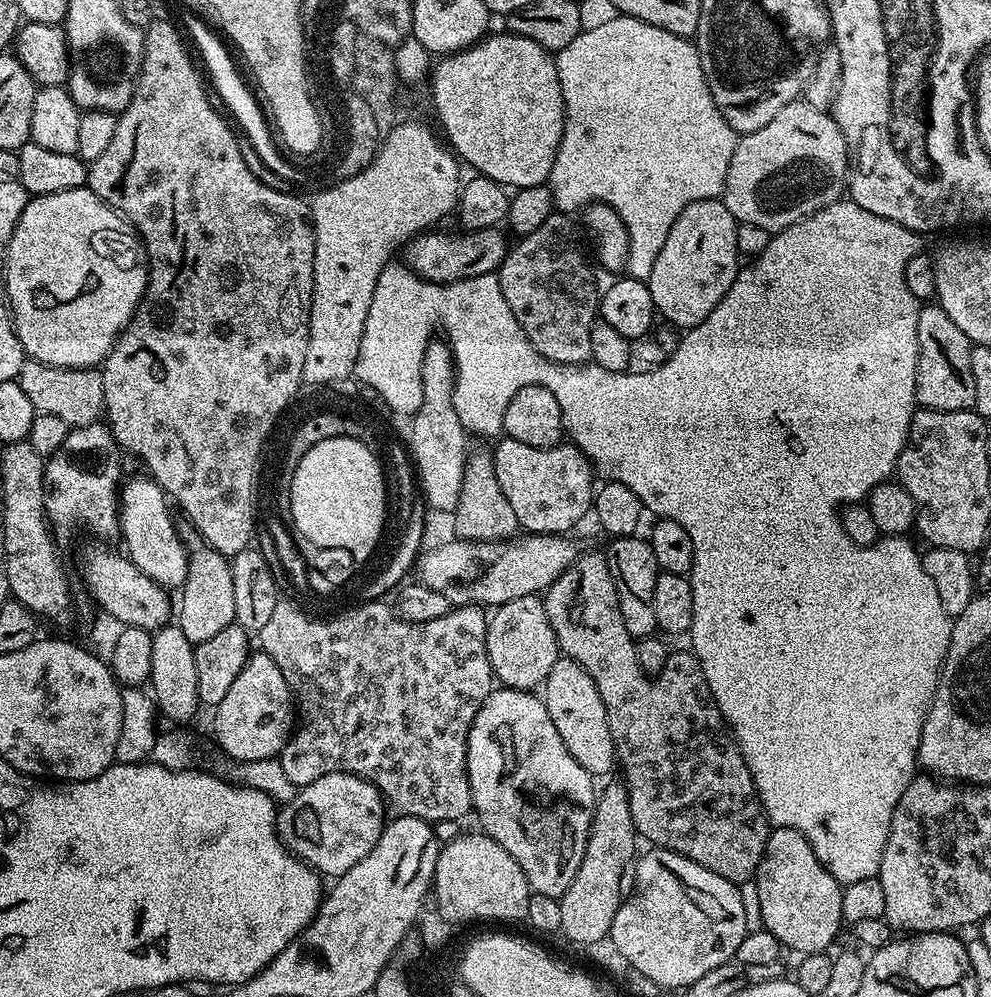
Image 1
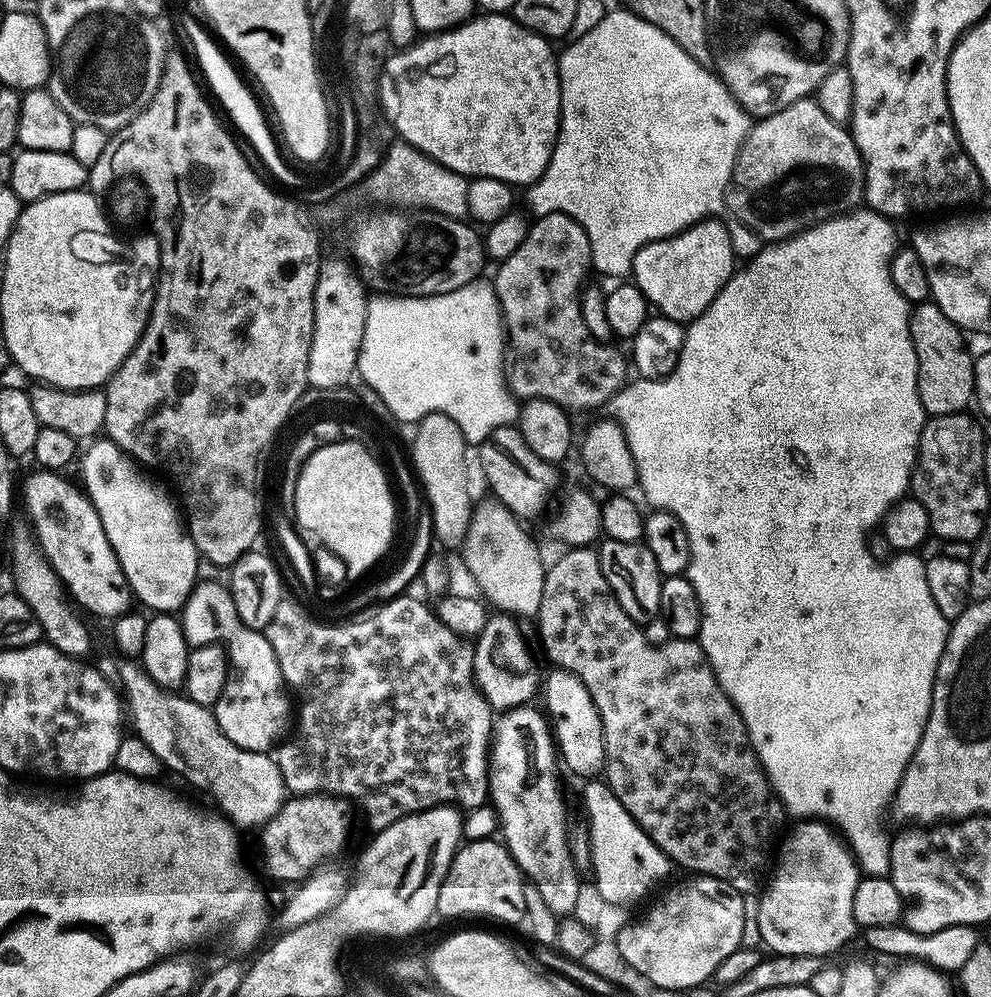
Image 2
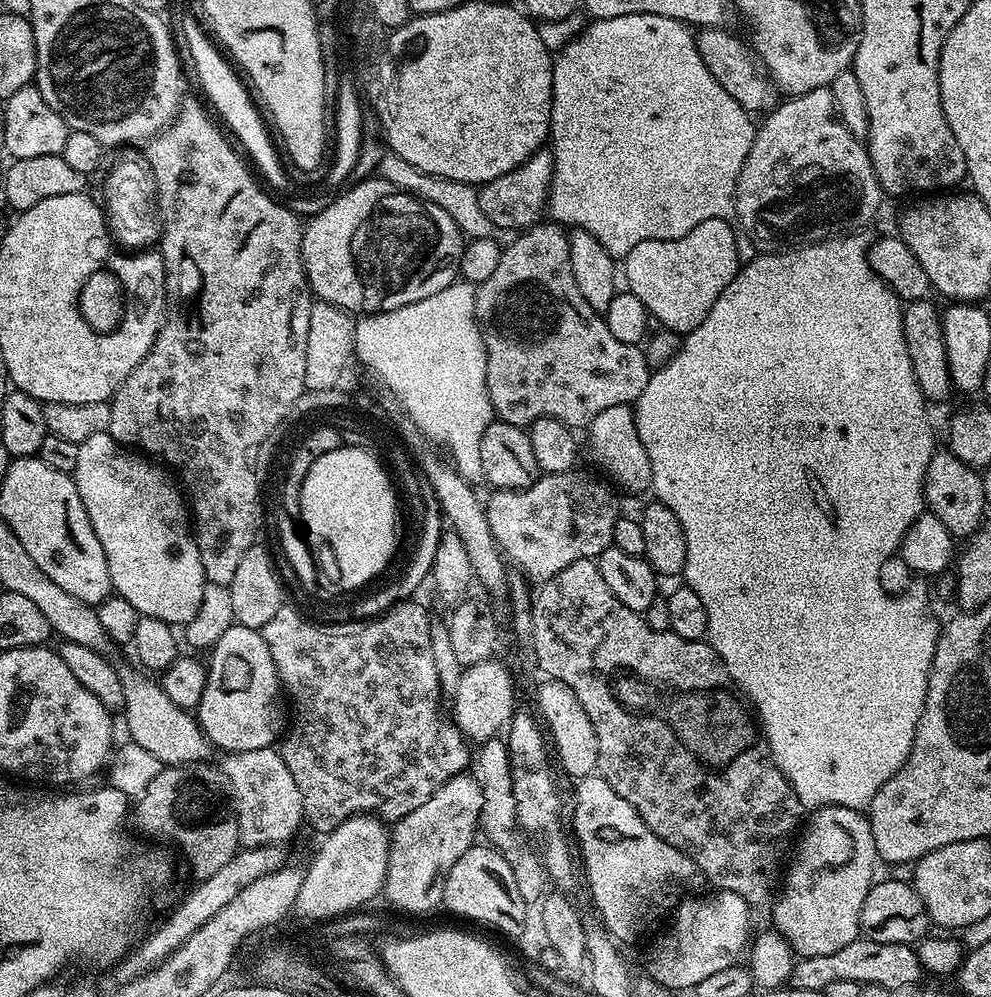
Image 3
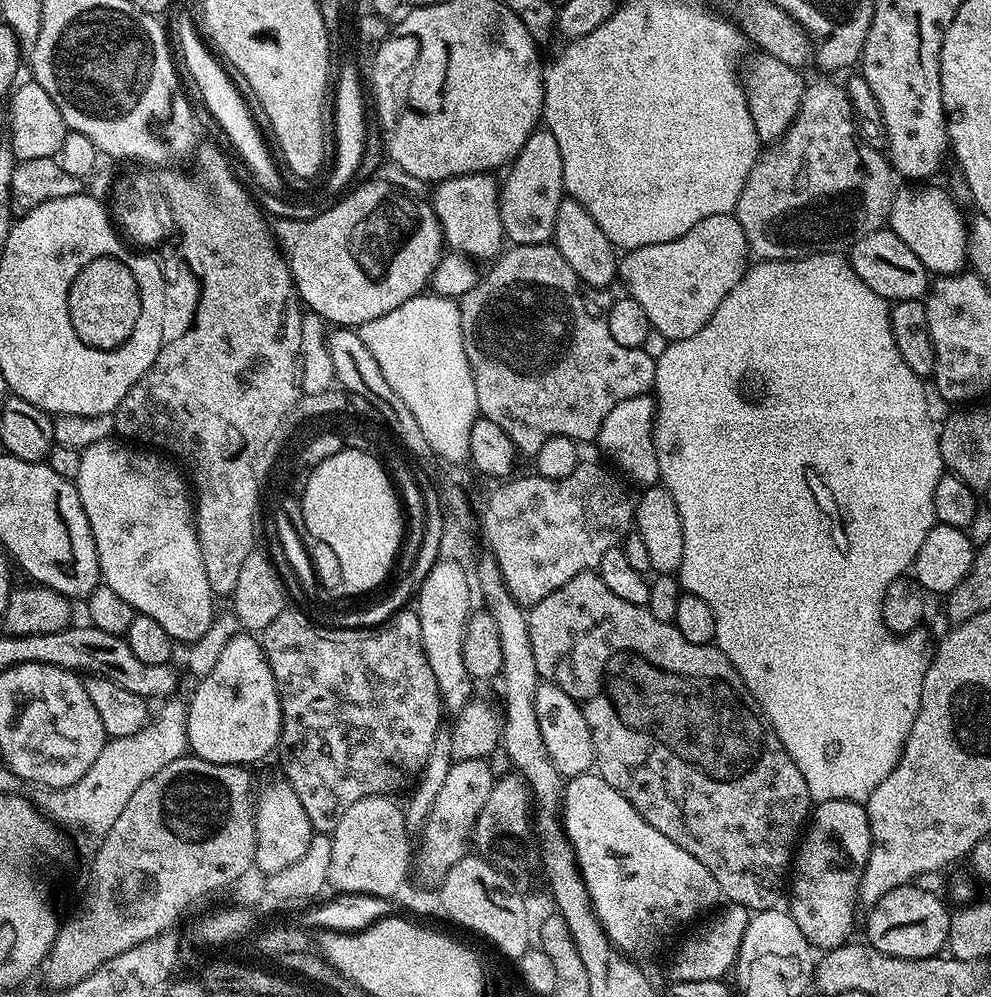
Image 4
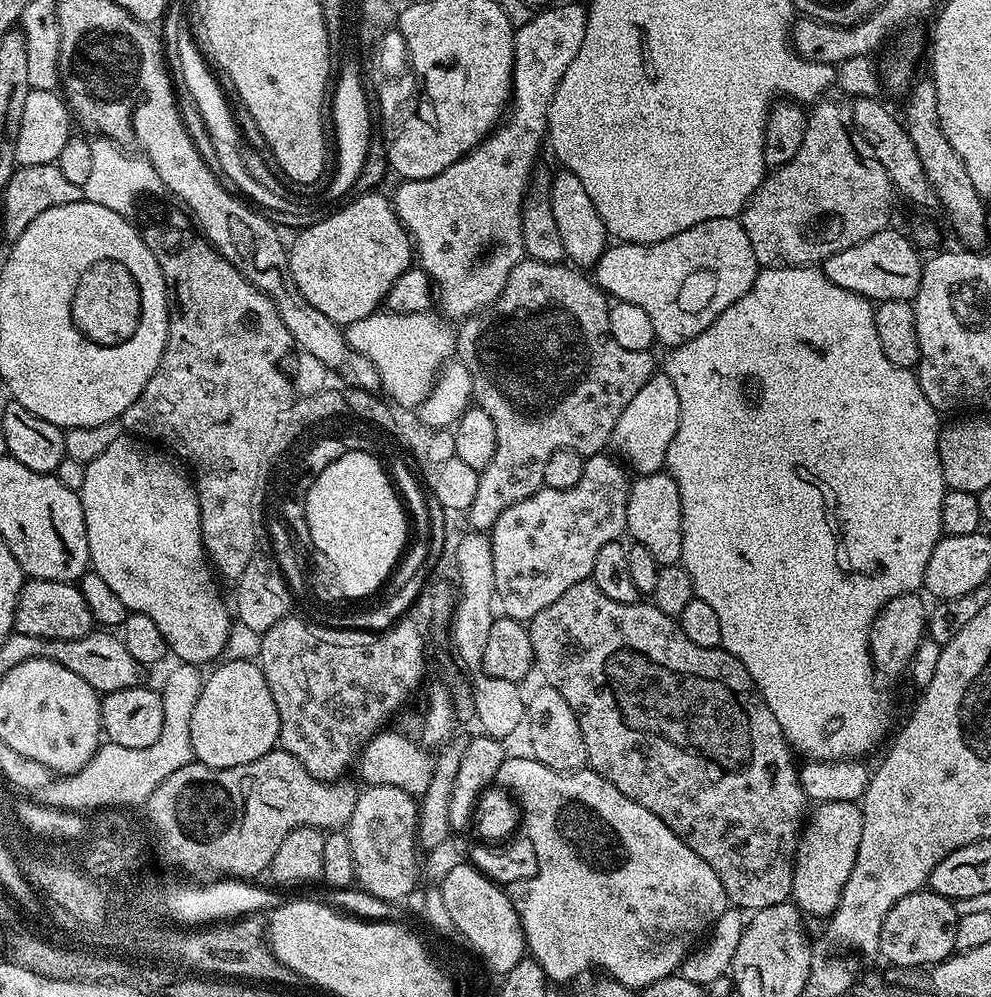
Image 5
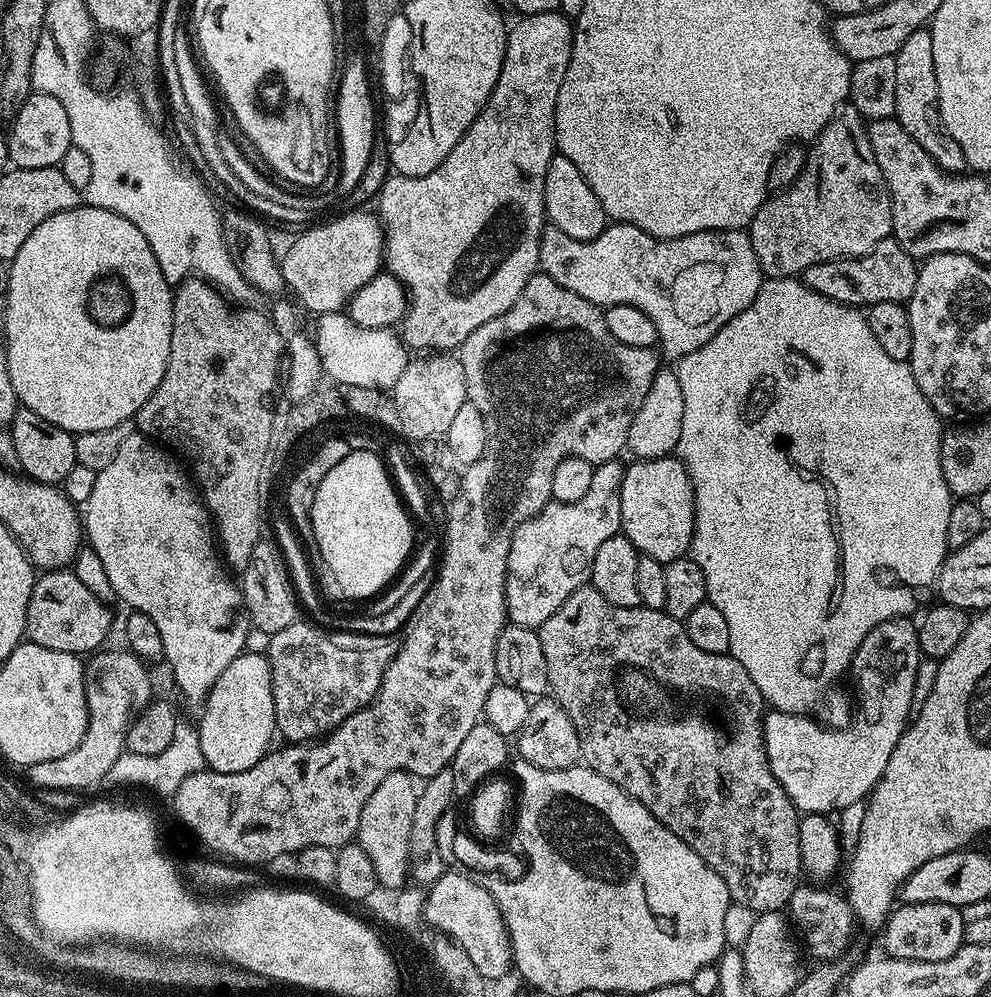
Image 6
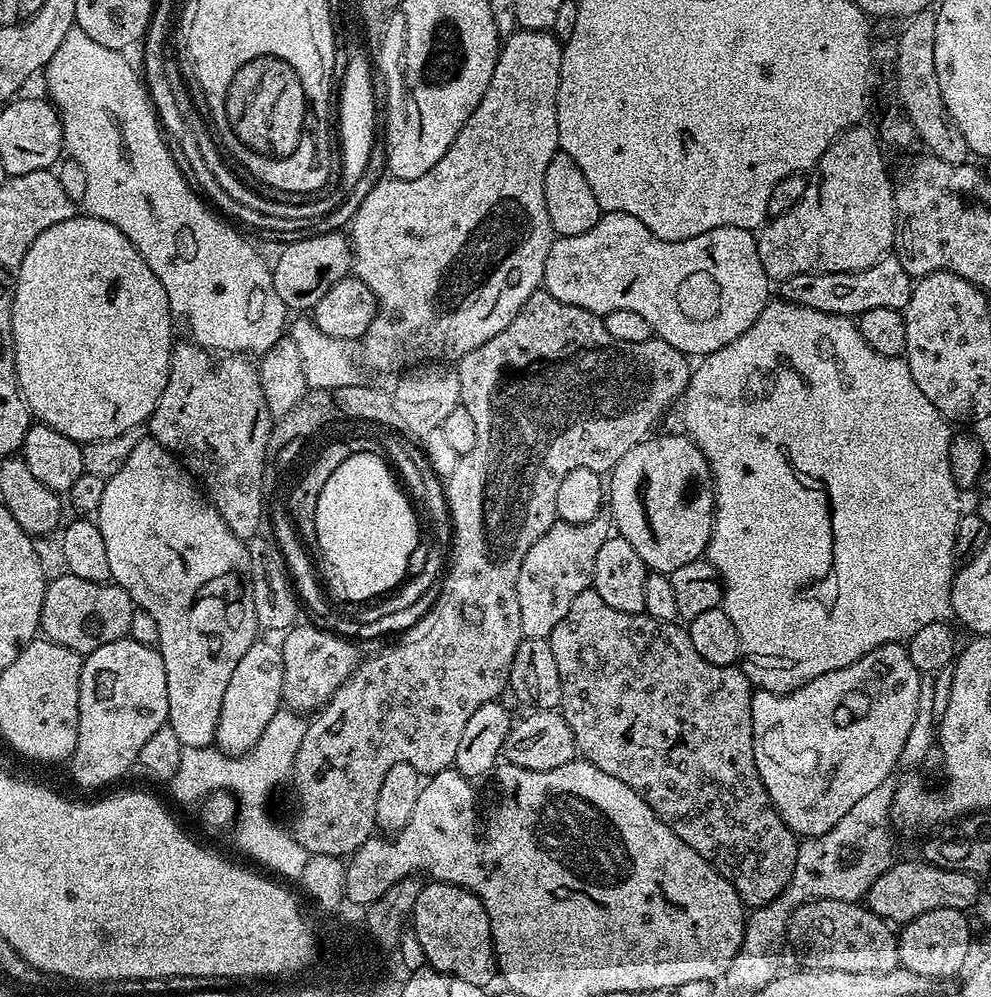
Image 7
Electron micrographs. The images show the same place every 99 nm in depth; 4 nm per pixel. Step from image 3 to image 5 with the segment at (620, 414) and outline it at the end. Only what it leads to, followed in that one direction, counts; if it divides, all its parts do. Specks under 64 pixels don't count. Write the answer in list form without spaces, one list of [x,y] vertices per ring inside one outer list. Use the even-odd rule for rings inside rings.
[[[655,371],[646,385],[634,394],[634,398],[626,404],[621,417],[614,424],[611,431],[609,447],[622,464],[636,476],[649,476],[665,469],[666,452],[674,434],[677,433],[678,418],[681,406],[678,392],[670,381],[667,371]]]

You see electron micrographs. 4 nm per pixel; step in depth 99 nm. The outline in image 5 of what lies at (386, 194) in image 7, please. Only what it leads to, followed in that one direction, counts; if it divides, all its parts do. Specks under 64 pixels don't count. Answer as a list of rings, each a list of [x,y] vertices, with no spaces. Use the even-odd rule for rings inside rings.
[[[583,3],[581,5],[556,4],[553,8],[548,6],[532,14],[532,17],[530,17],[521,28],[519,25],[514,32],[512,94],[510,103],[506,109],[506,119],[503,123],[493,128],[492,133],[489,134],[477,148],[467,152],[458,162],[454,162],[454,166],[446,166],[446,170],[442,170],[442,174],[434,174],[434,178],[426,178],[425,180],[405,180],[397,183],[396,196],[394,195],[396,213],[400,221],[404,224],[404,229],[408,232],[408,235],[412,237],[414,256],[418,261],[419,267],[424,269],[432,280],[435,291],[438,293],[438,308],[439,304],[441,308],[439,311],[443,313],[449,321],[463,321],[465,318],[474,315],[475,312],[480,312],[482,309],[488,307],[489,304],[495,302],[498,298],[498,294],[502,294],[502,290],[506,286],[506,278],[510,278],[510,270],[514,270],[514,266],[518,266],[518,262],[525,259],[526,253],[524,251],[524,243],[522,242],[522,213],[524,212],[525,199],[530,192],[528,183],[531,182],[532,171],[536,168],[536,155],[539,154],[540,147],[545,147],[546,144],[548,107],[554,98],[554,90],[558,90],[558,82],[562,82],[562,74],[566,74],[566,66],[570,66],[570,62],[574,62],[574,58],[578,54],[578,46],[582,46],[582,38],[586,38],[587,21],[588,13]]]

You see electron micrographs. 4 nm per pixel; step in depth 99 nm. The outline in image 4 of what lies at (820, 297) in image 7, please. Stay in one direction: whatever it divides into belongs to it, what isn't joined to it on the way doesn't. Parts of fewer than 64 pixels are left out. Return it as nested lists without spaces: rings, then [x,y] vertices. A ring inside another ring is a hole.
[[[885,226],[866,234],[850,249],[850,263],[854,274],[874,290],[883,300],[895,302],[897,300],[919,300],[929,291],[930,273],[922,262],[918,262],[918,254],[898,238],[891,228]]]

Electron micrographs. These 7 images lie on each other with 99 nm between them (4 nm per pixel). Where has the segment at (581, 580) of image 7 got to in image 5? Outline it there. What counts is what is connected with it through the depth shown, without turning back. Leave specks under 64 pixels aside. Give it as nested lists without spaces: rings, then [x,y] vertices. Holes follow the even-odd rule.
[[[597,454],[585,459],[582,478],[569,489],[543,487],[502,510],[490,529],[499,611],[512,620],[530,621],[538,610],[558,602],[570,586],[589,579],[598,550],[625,535],[629,487],[624,464]]]

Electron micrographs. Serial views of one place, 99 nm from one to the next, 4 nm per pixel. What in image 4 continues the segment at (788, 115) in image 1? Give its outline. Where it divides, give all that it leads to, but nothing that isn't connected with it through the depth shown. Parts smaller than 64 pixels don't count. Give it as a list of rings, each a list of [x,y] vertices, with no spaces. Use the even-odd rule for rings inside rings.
[[[824,79],[828,80],[820,80],[817,84],[809,83],[805,87],[802,106],[798,110],[794,122],[788,127],[788,133],[767,150],[761,151],[760,159],[752,167],[746,182],[742,186],[742,194],[736,203],[734,215],[746,234],[749,249],[755,255],[757,252],[757,257],[760,260],[801,260],[803,256],[814,256],[817,252],[840,254],[845,250],[851,249],[852,245],[857,244],[862,238],[866,238],[866,234],[870,234],[874,230],[887,225],[892,199],[898,187],[898,180],[892,171],[892,165],[888,163],[887,155],[880,148],[872,148],[860,139],[860,134],[856,130],[856,122],[852,115],[852,103],[848,97],[847,87],[843,83],[835,84],[832,81],[835,79]]]

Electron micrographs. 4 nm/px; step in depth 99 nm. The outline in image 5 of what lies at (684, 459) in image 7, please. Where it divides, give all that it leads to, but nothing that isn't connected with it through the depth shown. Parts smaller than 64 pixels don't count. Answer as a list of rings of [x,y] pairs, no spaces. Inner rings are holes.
[[[667,471],[636,476],[631,481],[626,502],[626,522],[627,535],[632,535],[635,543],[646,546],[661,566],[679,561],[682,554],[682,502],[678,498],[678,486]]]

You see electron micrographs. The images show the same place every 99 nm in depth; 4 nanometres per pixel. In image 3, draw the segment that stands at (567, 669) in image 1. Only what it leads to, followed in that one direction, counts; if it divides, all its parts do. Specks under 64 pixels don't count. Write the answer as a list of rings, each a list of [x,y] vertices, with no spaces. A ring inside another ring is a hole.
[[[541,679],[536,688],[539,719],[550,737],[554,749],[554,760],[568,776],[583,778],[596,772],[598,766],[598,734],[594,734],[594,726],[590,726],[590,714],[582,710],[582,702],[574,695],[574,690],[557,680]]]

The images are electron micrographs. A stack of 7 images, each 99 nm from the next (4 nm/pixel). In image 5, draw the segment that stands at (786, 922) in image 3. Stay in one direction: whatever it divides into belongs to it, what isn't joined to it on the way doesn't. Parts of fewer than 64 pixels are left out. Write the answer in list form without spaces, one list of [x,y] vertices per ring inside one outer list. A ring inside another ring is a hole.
[[[850,800],[821,801],[797,841],[791,899],[805,915],[829,917],[841,900],[842,890],[854,866],[864,825],[863,809]]]

